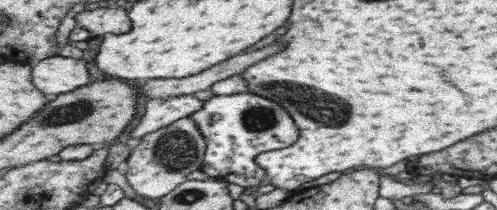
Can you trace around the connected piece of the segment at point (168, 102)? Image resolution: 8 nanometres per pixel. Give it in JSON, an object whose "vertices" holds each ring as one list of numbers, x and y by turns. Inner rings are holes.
{"vertices":[[197,94,149,101,149,109,142,116,141,125,131,133,130,143,135,145,153,132,159,132,160,129,168,128,176,121,192,117,205,107,205,103]]}

